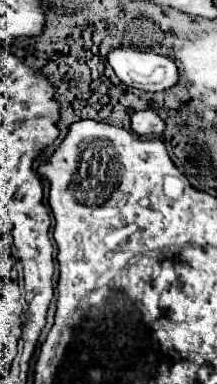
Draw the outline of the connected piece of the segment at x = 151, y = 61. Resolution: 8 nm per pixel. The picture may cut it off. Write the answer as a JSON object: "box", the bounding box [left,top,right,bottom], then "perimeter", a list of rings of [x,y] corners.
{"box":[107,48,179,92],"perimeter":[[[113,48],[107,60],[123,84],[145,92],[167,90],[179,80],[175,62],[153,52],[141,52],[137,48]]]}

